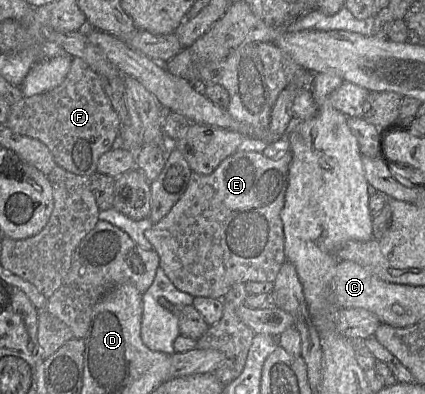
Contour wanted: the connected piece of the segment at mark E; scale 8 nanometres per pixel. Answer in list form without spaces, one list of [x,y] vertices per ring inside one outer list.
[[[237,150],[209,175],[192,172],[185,192],[169,213],[145,231],[146,239],[159,256],[159,267],[178,290],[193,297],[223,299],[235,283],[275,281],[287,261],[280,213],[285,203],[290,163],[289,151],[281,151],[271,159],[263,153]]]

